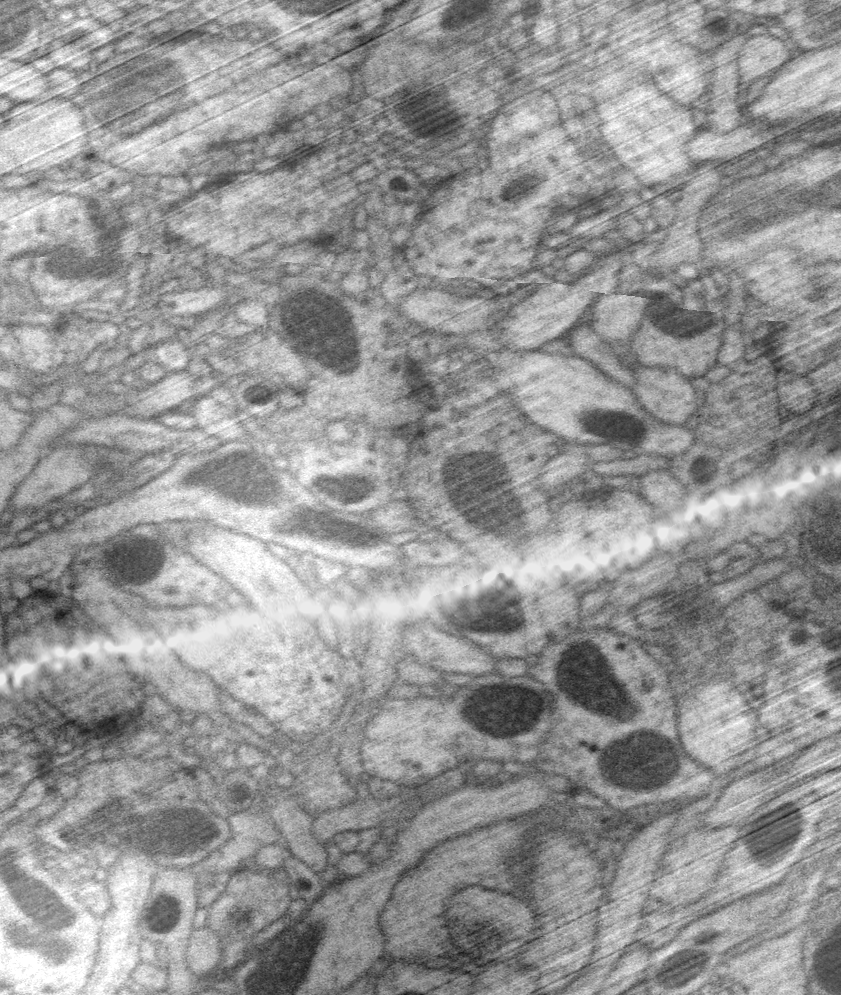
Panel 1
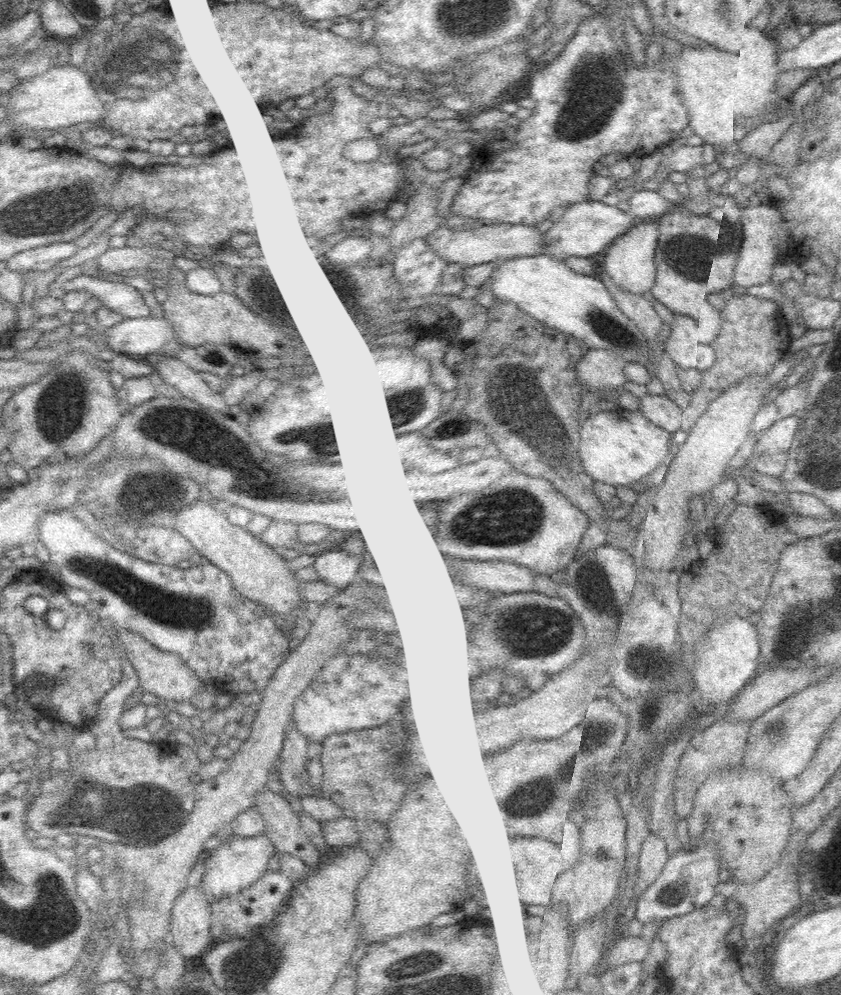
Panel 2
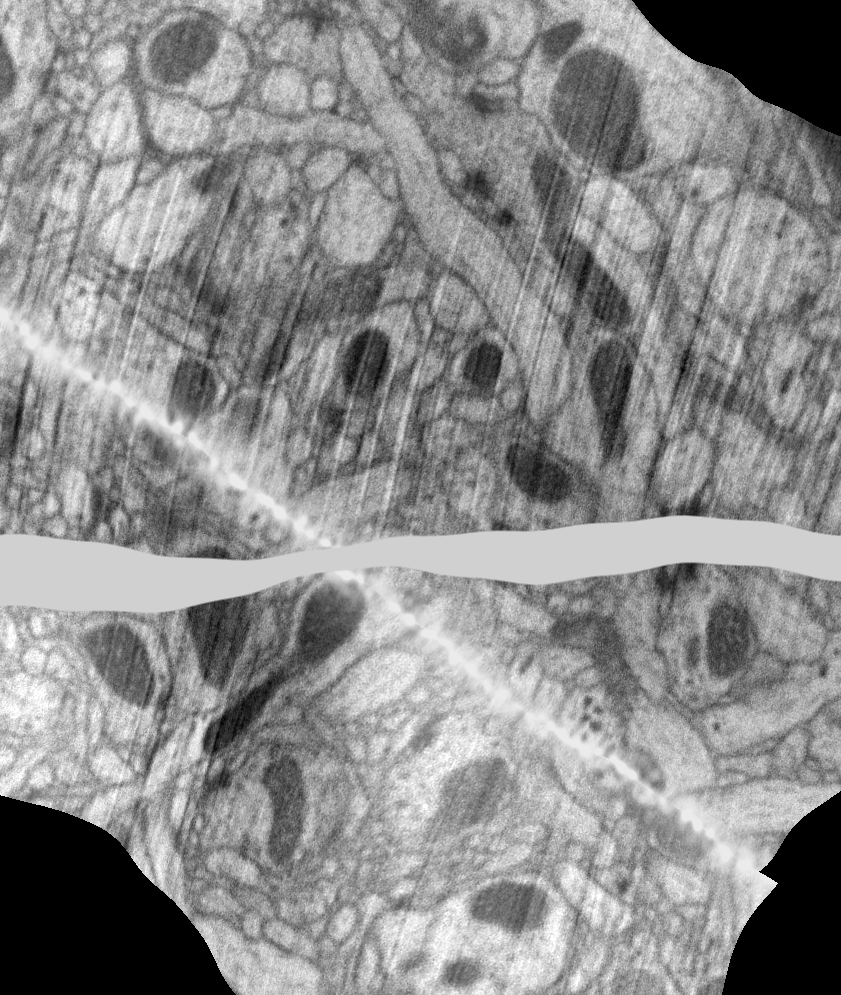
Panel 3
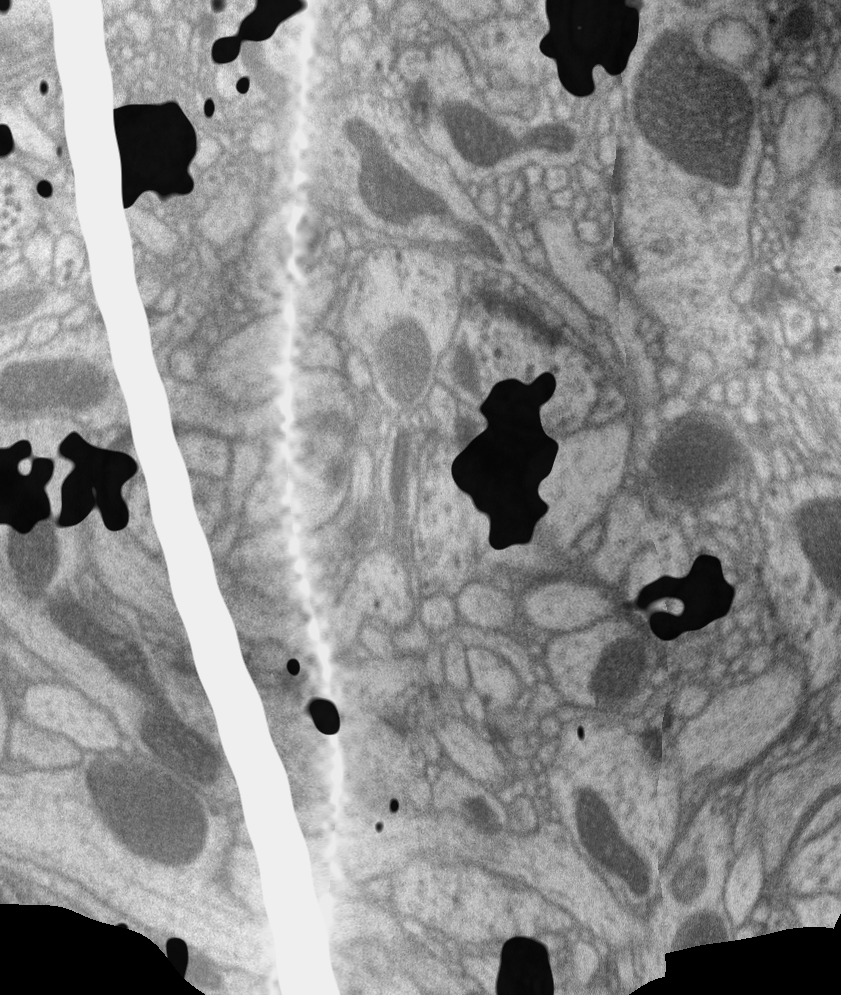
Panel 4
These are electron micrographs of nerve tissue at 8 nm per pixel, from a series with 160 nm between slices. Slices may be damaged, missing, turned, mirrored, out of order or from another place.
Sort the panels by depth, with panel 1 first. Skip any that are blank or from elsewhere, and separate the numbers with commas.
1, 2, 3, 4

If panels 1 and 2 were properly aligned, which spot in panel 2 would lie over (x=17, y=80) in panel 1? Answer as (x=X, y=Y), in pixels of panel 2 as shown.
(x=17, y=48)

